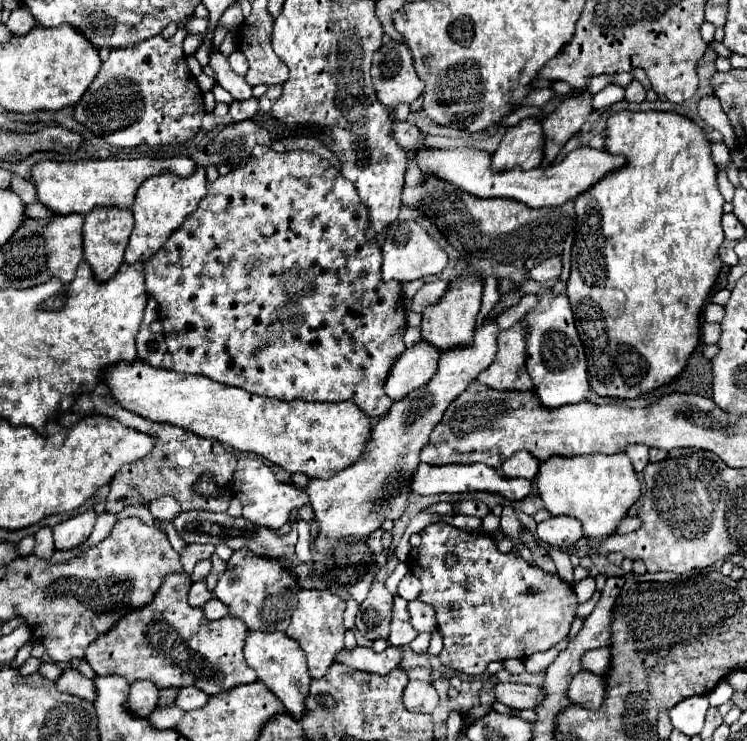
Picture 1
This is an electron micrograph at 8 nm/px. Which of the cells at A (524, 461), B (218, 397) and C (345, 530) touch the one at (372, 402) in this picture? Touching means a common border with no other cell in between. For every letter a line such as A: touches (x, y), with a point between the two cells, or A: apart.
A: apart
B: touches (272, 397)
C: touches (388, 411)

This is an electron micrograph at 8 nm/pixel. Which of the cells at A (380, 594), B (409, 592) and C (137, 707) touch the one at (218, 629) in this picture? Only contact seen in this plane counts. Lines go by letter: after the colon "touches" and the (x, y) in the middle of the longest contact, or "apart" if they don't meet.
A: apart
B: apart
C: touches (146, 680)

